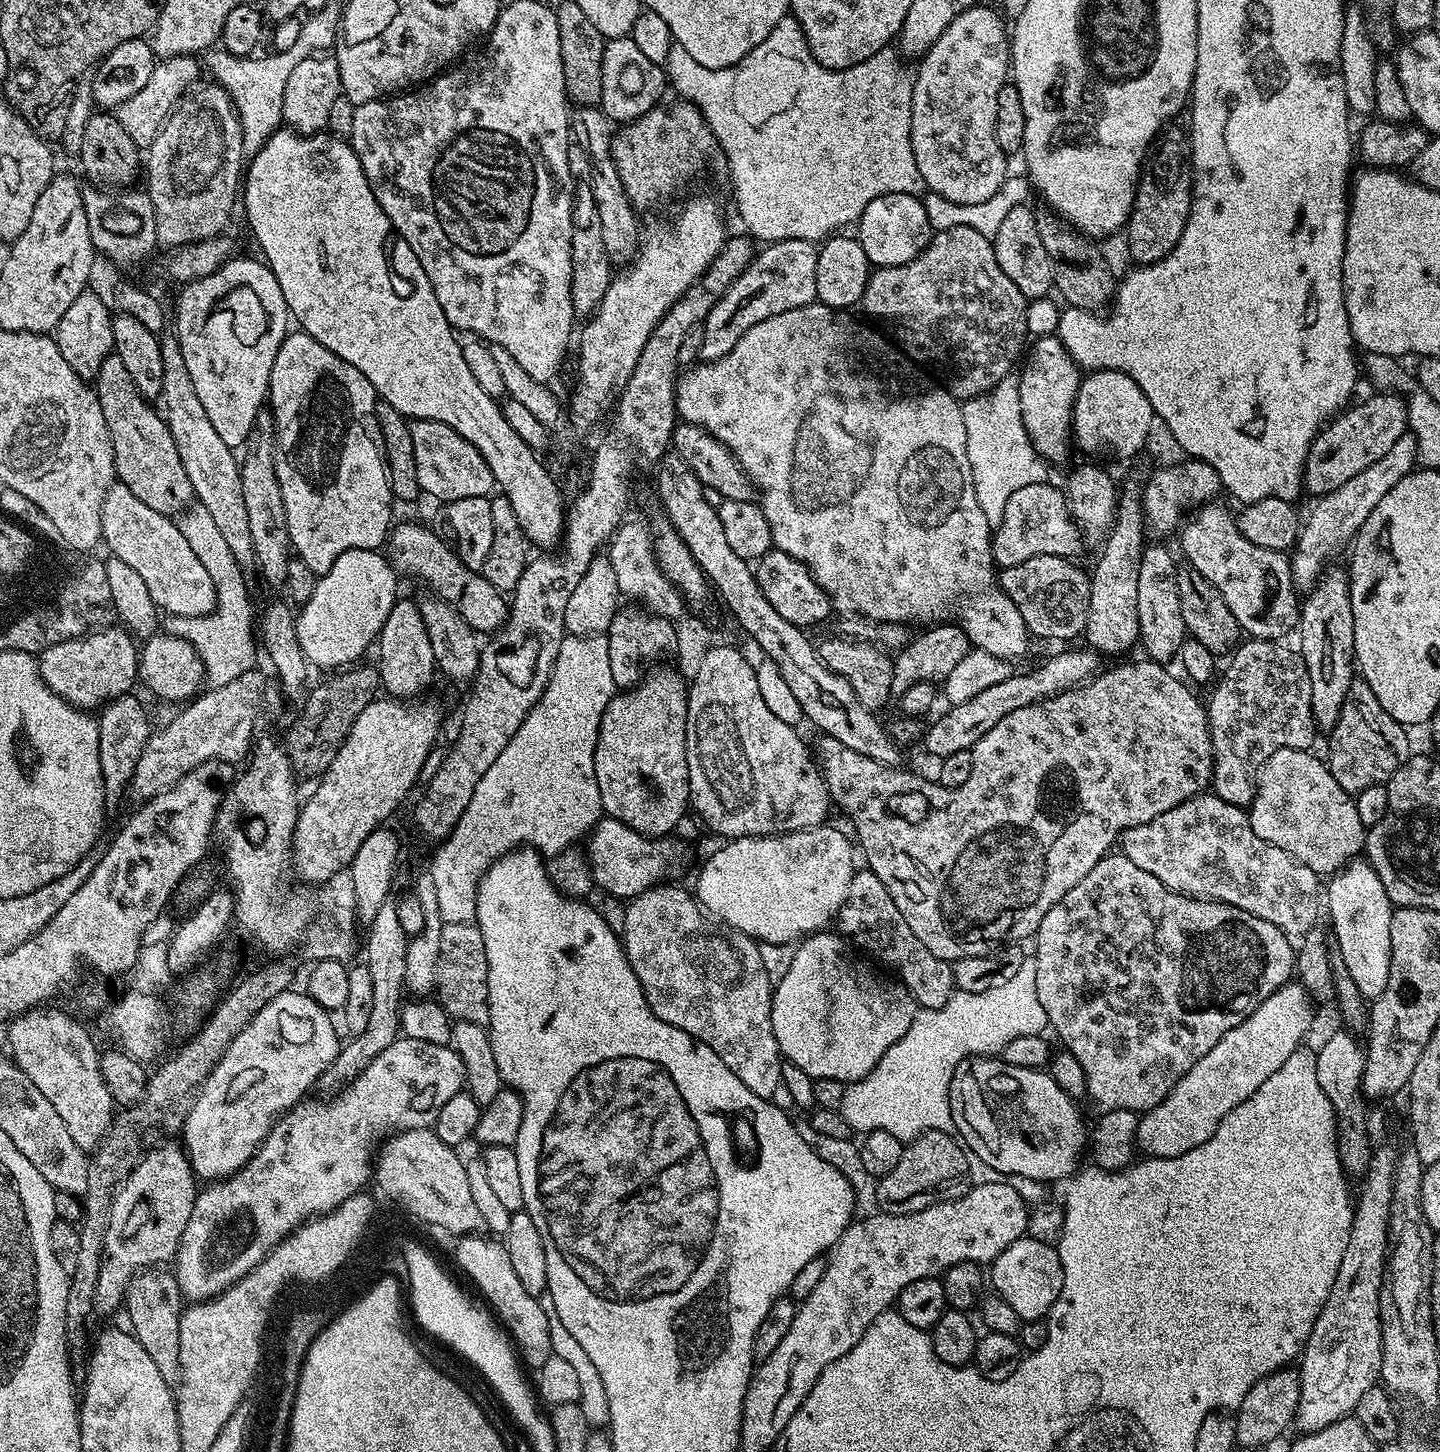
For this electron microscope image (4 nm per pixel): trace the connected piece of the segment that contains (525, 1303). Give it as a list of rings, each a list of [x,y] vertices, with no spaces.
[[[464,1234],[457,1239],[460,1241],[456,1244],[456,1260],[460,1263],[461,1270],[476,1283],[477,1290],[492,1303],[491,1311],[495,1313],[499,1323],[506,1329],[519,1359],[525,1365],[528,1363],[532,1370],[539,1370],[553,1355],[546,1310],[542,1310],[539,1299],[531,1296],[523,1288],[518,1274],[514,1274],[514,1266],[510,1266],[510,1254],[507,1247],[501,1241],[499,1244],[496,1241],[499,1239],[493,1238],[491,1235],[476,1235]]]

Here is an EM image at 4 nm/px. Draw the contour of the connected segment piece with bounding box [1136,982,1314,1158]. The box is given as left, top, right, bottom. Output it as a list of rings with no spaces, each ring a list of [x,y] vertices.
[[[1299,982],[1283,984],[1278,991],[1270,994],[1270,998],[1266,998],[1240,1025],[1224,1033],[1221,1040],[1211,1046],[1173,1085],[1169,1093],[1158,1102],[1158,1106],[1137,1119],[1137,1149],[1148,1158],[1178,1158],[1178,1154],[1186,1154],[1186,1150],[1202,1146],[1202,1142],[1206,1142],[1212,1137],[1214,1130],[1218,1130],[1222,1118],[1226,1118],[1226,1114],[1230,1114],[1234,1106],[1246,1102],[1246,1098],[1250,1098],[1250,1094],[1254,1094],[1254,1090],[1258,1090],[1258,1086],[1262,1086],[1262,1082],[1266,1082],[1266,1078],[1270,1078],[1270,1074],[1274,1074],[1274,1070],[1278,1070],[1278,1066],[1282,1066],[1282,1062],[1286,1062],[1286,1058],[1290,1058],[1290,1054],[1297,1052],[1303,1045],[1300,1043],[1312,1024],[1312,1007],[1312,997]]]

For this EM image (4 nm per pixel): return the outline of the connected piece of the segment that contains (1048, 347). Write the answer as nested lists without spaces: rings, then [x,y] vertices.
[[[1059,335],[1038,336],[1031,341],[1030,351],[1023,357],[1018,379],[1022,422],[1034,450],[1049,465],[1062,463],[1068,456],[1068,444],[1070,446],[1070,437],[1073,435],[1072,408],[1082,379],[1081,369],[1070,358]]]

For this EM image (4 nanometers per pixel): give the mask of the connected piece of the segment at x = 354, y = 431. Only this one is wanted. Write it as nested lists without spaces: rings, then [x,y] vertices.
[[[292,330],[282,342],[278,358],[274,358],[267,403],[274,421],[278,486],[282,490],[282,506],[286,506],[286,526],[292,548],[298,559],[306,562],[310,570],[322,574],[330,570],[346,550],[379,549],[387,541],[394,520],[394,497],[388,485],[388,469],[381,445],[364,425],[364,419],[375,413],[378,403],[370,378],[366,378],[362,370],[350,366],[350,362],[338,358],[338,354],[326,350],[326,346],[314,337],[302,330]]]

